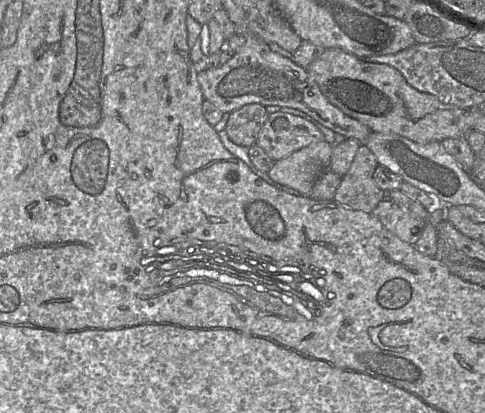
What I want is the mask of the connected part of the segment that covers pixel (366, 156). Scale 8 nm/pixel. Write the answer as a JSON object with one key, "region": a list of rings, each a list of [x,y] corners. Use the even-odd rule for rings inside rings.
{"region":[[[361,144],[348,172],[342,176],[334,200],[353,210],[372,214],[376,206],[387,197],[387,193],[373,180],[377,166],[375,155],[365,144]]]}

